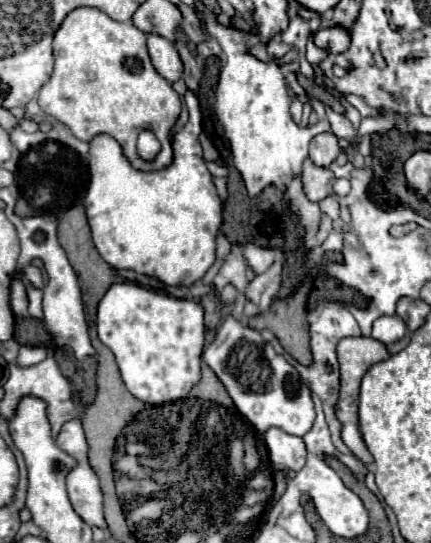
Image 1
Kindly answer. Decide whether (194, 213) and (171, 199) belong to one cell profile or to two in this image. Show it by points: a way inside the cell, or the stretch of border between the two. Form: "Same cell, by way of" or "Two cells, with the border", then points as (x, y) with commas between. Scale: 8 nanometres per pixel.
Same cell, by way of (185, 215)

